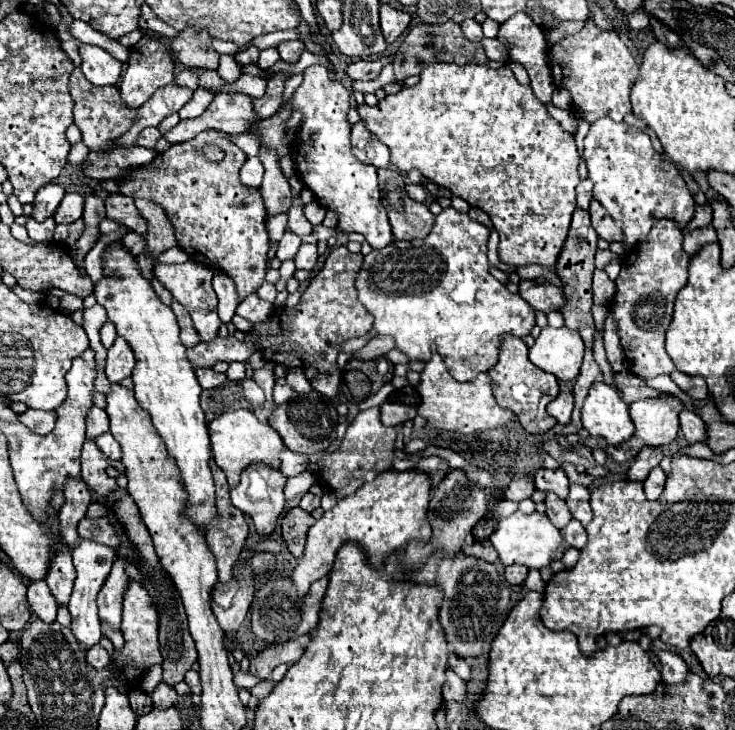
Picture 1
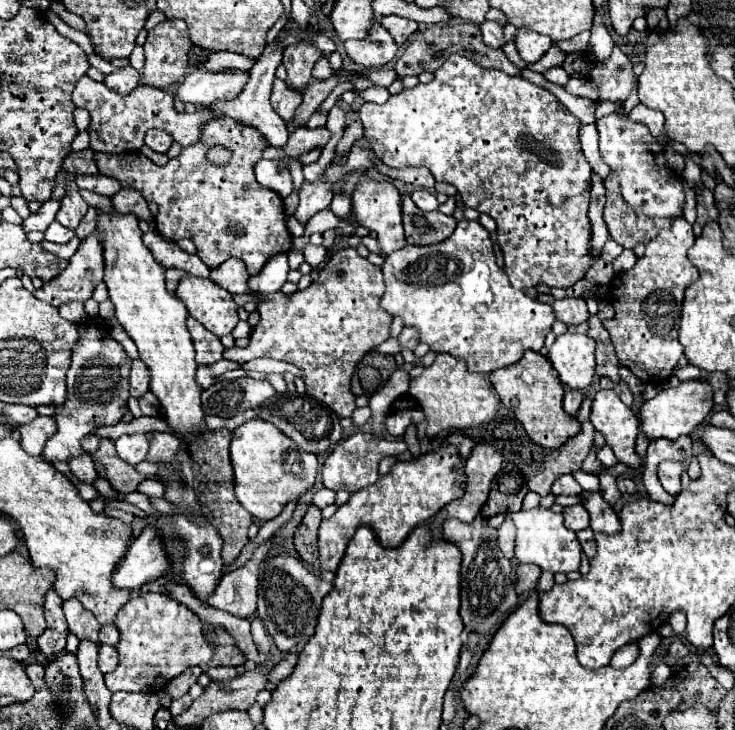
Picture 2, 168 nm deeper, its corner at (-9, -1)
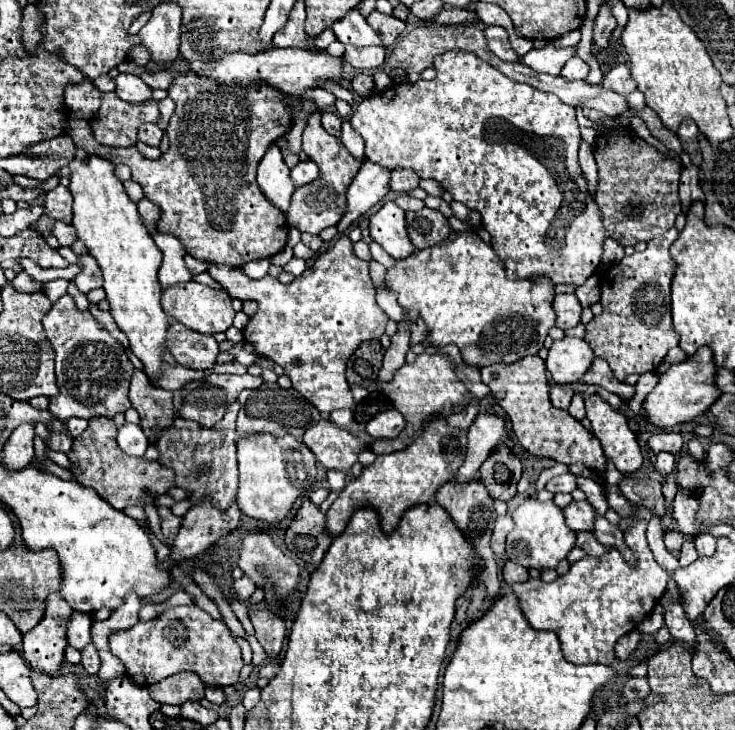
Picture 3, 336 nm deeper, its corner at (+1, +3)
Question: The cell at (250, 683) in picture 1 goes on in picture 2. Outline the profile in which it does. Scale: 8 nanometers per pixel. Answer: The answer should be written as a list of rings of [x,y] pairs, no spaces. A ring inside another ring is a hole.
[[[234,667],[210,668],[206,674],[214,681],[226,681],[235,678],[238,674]]]

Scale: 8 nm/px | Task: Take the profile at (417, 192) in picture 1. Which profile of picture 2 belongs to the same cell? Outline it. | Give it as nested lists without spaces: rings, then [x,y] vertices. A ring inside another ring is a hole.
[[[415,190],[415,192],[411,194],[411,198],[413,198],[413,202],[415,202],[421,210],[435,210],[435,208],[439,206],[435,194],[429,192],[429,190]]]

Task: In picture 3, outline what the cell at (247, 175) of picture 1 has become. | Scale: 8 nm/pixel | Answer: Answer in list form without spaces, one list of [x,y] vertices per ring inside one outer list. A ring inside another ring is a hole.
[[[273,144],[265,152],[263,160],[259,162],[257,184],[269,202],[273,202],[283,212],[289,210],[289,202],[295,186],[293,186],[293,180],[289,178],[289,168],[283,162],[283,156],[277,144]]]

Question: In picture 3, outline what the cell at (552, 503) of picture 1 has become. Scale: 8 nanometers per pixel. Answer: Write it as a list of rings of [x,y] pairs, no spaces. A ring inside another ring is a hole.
[[[571,502],[567,508],[563,508],[565,512],[565,520],[567,520],[567,526],[575,532],[581,532],[581,530],[589,530],[593,532],[593,506],[589,502]]]

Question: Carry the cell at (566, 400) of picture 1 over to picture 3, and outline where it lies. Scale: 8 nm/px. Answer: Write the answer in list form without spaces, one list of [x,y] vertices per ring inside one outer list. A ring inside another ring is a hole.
[[[555,384],[555,386],[551,388],[551,404],[553,404],[555,408],[569,408],[571,398],[573,398],[573,390],[571,390],[571,386]]]

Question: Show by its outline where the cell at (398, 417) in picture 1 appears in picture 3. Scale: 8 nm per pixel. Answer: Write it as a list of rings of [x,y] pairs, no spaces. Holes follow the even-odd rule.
[[[385,410],[367,424],[367,434],[371,438],[397,438],[403,428],[405,428],[403,416],[397,410]]]

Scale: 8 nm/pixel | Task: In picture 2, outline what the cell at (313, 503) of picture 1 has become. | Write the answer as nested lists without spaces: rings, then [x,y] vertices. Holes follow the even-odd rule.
[[[321,488],[321,490],[317,490],[315,494],[313,494],[313,506],[317,506],[319,510],[323,510],[325,506],[329,506],[329,504],[333,504],[335,502],[335,492],[331,492],[331,490],[327,490],[327,488]]]

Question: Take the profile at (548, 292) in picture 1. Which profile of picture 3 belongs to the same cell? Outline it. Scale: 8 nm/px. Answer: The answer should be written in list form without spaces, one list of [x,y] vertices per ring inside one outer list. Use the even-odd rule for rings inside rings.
[[[557,294],[553,308],[557,312],[557,326],[561,330],[575,328],[581,320],[581,304],[575,294]]]

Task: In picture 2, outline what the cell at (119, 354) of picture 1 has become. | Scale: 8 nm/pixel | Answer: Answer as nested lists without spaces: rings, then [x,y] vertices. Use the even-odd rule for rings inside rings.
[[[133,360],[129,374],[129,394],[133,398],[139,398],[147,390],[149,390],[149,370],[141,360]]]

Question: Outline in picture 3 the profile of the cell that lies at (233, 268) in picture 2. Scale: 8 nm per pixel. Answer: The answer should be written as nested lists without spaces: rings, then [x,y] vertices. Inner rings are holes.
[[[339,236],[339,240],[315,260],[313,268],[305,270],[291,284],[281,284],[271,276],[251,280],[239,268],[225,264],[211,264],[209,274],[231,298],[243,302],[255,300],[259,304],[259,310],[243,328],[243,338],[253,344],[259,356],[283,366],[293,388],[305,400],[313,402],[319,412],[355,406],[345,378],[347,360],[361,342],[381,338],[389,318],[375,302],[369,264],[355,256],[349,236]]]

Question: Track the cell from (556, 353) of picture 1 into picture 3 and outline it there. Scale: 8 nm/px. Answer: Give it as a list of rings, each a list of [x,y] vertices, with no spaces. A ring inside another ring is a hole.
[[[565,336],[563,340],[555,340],[549,348],[547,370],[557,384],[573,384],[583,378],[593,364],[593,358],[595,354],[585,340]]]

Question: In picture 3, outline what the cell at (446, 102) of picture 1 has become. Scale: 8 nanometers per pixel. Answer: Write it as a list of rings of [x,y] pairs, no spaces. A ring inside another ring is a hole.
[[[447,52],[435,58],[435,70],[437,76],[427,82],[427,80],[419,80],[415,84],[403,82],[397,86],[391,86],[383,92],[377,92],[371,98],[365,98],[359,102],[359,106],[355,106],[349,122],[353,124],[353,130],[357,134],[363,136],[365,140],[365,156],[367,160],[381,164],[389,170],[395,168],[411,168],[417,172],[419,178],[429,178],[435,180],[443,186],[443,190],[447,190],[453,200],[463,202],[469,210],[477,210],[481,214],[481,222],[483,228],[491,234],[491,246],[497,252],[497,256],[505,262],[507,268],[507,276],[513,280],[525,280],[525,278],[537,278],[537,276],[547,276],[551,278],[555,284],[575,284],[581,286],[599,266],[601,256],[603,256],[603,242],[607,238],[603,222],[601,222],[601,210],[597,210],[597,204],[593,200],[593,196],[587,190],[587,182],[585,176],[581,174],[581,166],[577,162],[577,148],[581,142],[581,134],[579,134],[579,124],[575,118],[575,108],[563,104],[555,94],[549,92],[541,92],[537,88],[531,88],[527,84],[517,84],[513,80],[509,80],[507,76],[503,76],[497,68],[489,66],[485,60],[477,58],[475,54],[469,52]]]

